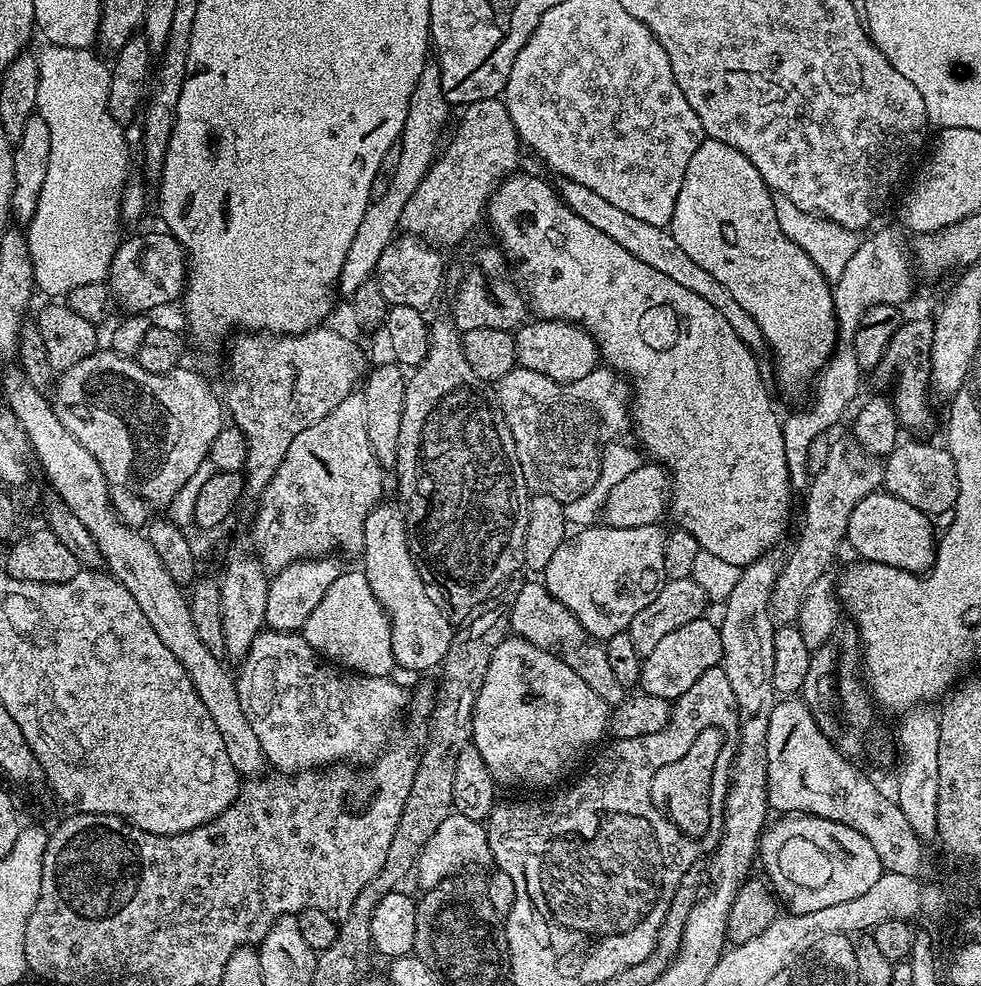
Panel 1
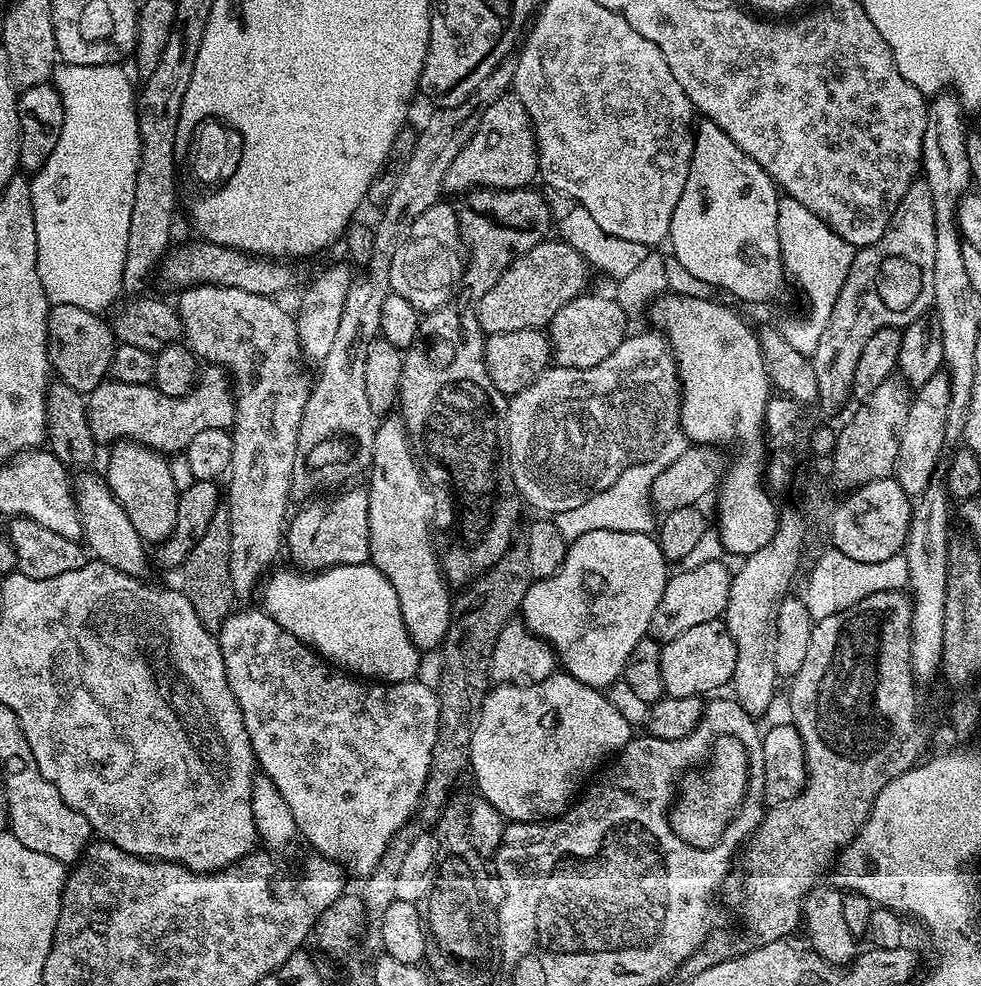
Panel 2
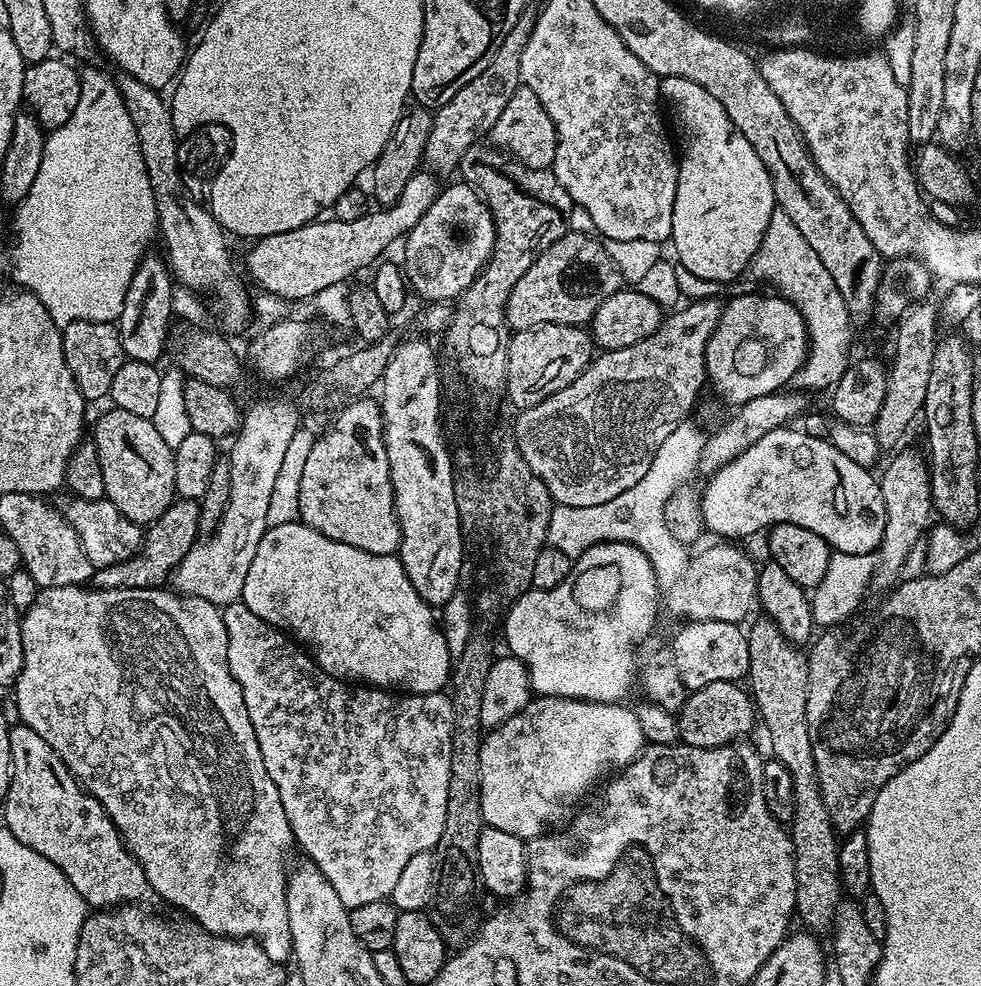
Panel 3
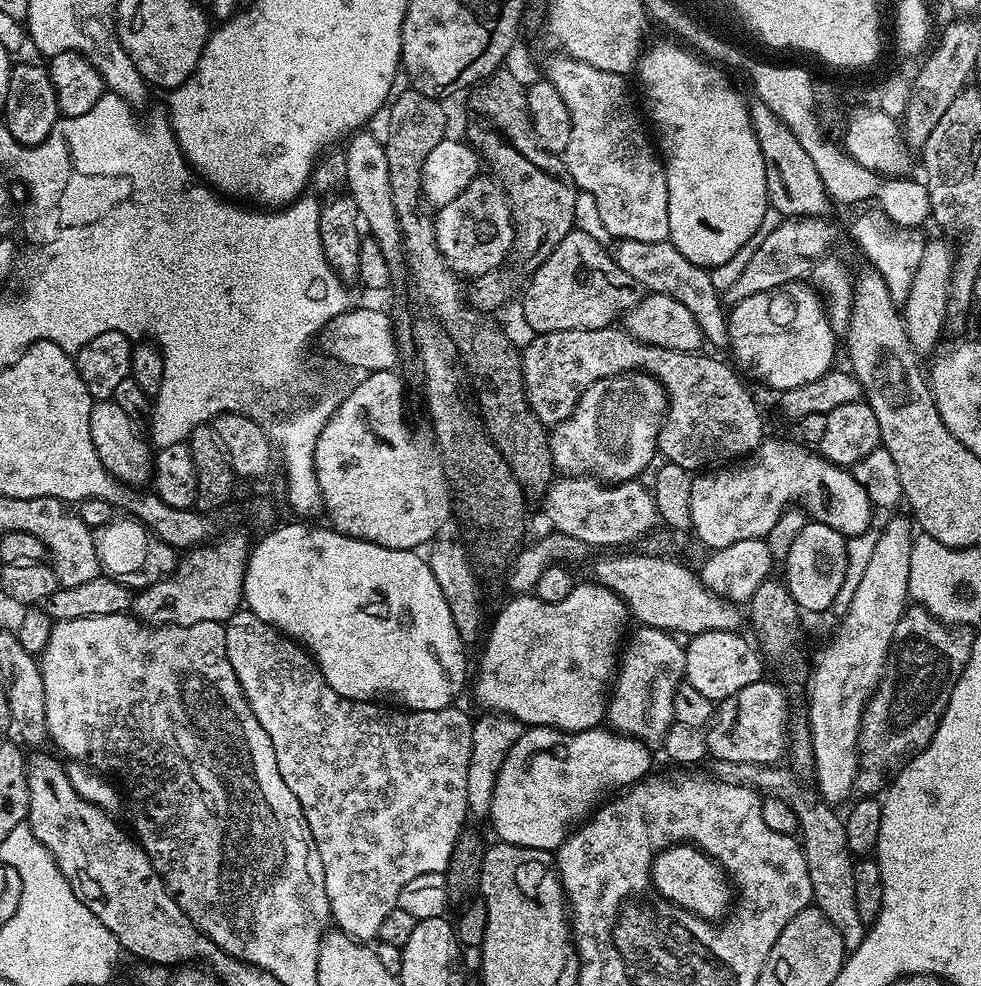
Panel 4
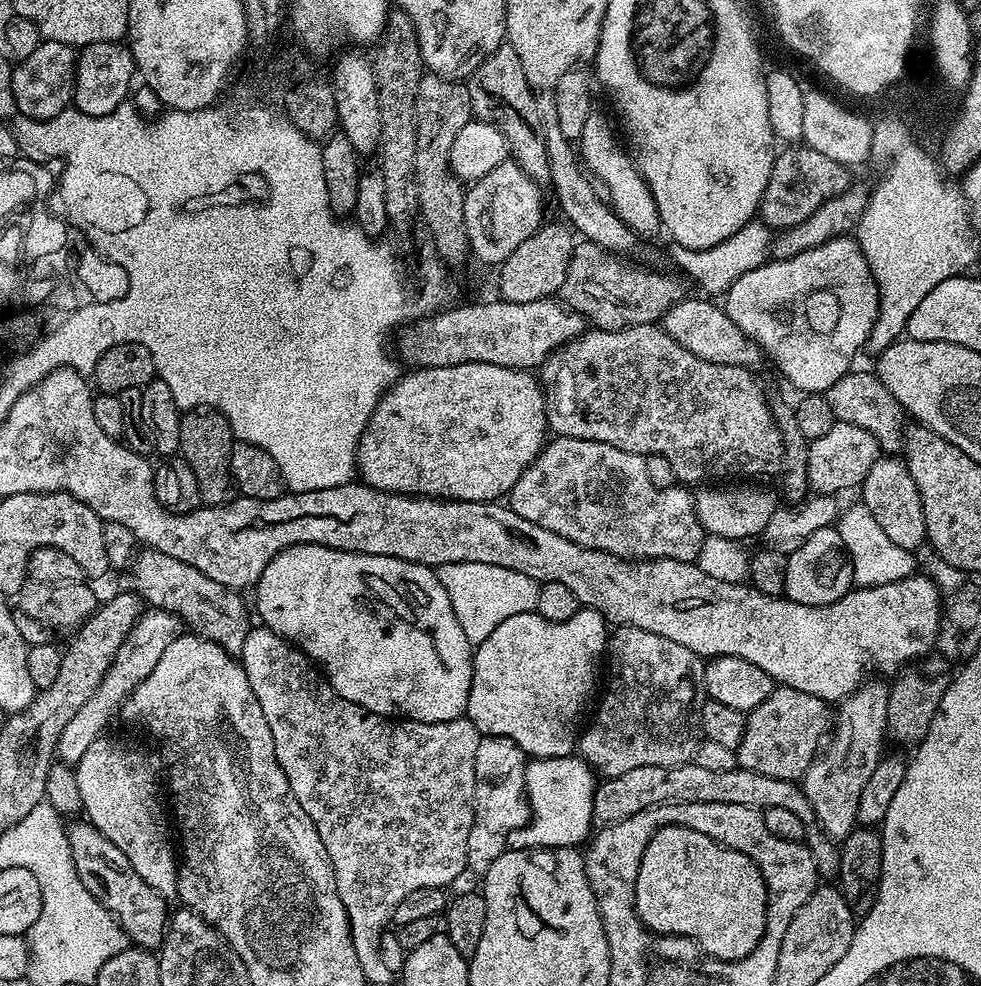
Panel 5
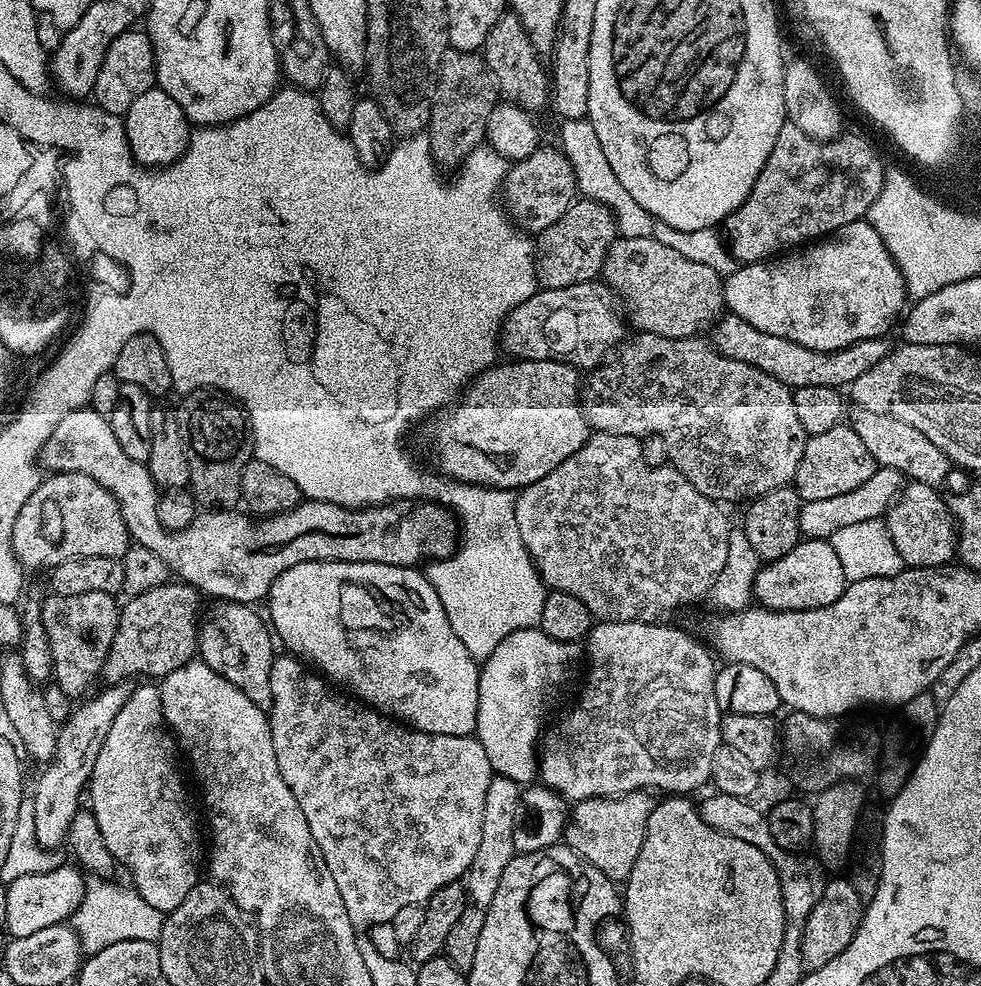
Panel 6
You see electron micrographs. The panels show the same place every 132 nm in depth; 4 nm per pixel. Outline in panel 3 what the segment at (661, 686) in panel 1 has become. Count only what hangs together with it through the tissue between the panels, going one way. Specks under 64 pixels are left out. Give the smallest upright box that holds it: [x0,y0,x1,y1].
[670,620,750,690]

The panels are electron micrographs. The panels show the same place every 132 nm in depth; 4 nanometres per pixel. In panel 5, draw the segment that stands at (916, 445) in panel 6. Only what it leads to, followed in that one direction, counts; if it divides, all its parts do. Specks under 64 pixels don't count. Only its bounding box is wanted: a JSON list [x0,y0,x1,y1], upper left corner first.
[826,370,906,454]

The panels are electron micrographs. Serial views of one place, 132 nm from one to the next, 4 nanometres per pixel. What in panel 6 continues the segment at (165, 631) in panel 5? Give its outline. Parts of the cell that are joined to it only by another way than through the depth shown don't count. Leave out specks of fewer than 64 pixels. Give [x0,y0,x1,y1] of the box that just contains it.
[30,683,132,850]

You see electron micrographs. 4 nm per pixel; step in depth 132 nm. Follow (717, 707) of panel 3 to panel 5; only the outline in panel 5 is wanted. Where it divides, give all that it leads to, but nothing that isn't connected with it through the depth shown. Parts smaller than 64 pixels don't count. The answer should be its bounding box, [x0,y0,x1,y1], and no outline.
[734,687,834,781]

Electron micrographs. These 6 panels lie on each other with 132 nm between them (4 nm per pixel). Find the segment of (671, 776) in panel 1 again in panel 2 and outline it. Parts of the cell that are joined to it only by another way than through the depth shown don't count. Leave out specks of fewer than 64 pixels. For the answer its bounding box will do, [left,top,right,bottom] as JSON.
[668,736,748,848]

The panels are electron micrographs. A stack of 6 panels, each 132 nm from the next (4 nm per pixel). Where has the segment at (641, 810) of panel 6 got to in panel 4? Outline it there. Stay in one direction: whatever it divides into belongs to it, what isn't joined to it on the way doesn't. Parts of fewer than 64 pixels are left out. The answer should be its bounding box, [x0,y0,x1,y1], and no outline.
[715,761,866,949]

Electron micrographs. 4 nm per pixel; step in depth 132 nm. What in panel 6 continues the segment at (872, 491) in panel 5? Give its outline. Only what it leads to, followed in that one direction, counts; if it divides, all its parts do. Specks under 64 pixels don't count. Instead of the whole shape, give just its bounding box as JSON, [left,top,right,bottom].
[883,483,956,568]

